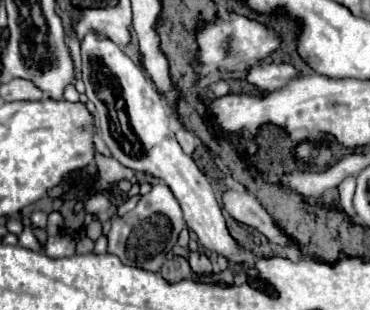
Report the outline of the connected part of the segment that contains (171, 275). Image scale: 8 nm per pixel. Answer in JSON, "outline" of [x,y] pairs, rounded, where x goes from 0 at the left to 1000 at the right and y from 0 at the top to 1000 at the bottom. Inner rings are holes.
{"outline":[[[470,829],[459,842],[449,842],[432,868],[432,887],[454,906],[454,913],[481,913],[492,900],[514,900],[519,894],[519,874],[514,874],[514,855],[497,829]]]}

